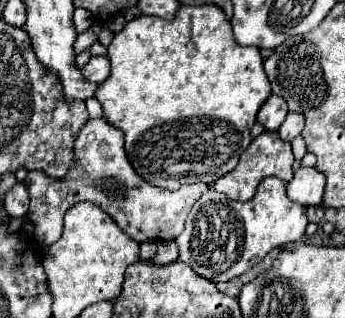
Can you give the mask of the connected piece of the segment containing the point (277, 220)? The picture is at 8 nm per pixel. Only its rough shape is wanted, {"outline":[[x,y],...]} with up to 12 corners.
{"outline":[[277,177],[251,201],[191,209],[179,261],[231,281],[295,243],[305,207]]}

